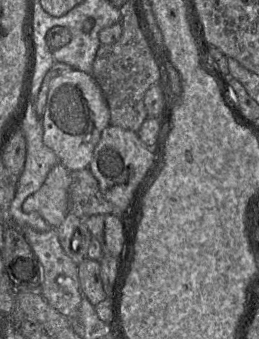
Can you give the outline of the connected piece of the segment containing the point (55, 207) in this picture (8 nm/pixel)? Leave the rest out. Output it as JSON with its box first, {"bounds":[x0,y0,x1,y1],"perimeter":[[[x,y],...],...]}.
{"bounds":[23,164,71,228],"perimeter":[[[57,164],[48,173],[41,188],[25,200],[23,211],[36,212],[52,228],[58,228],[69,213],[70,184],[71,171],[62,164]]]}

